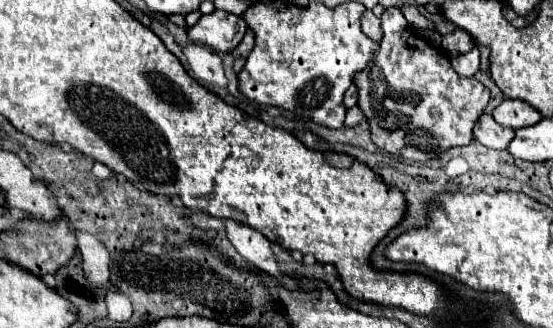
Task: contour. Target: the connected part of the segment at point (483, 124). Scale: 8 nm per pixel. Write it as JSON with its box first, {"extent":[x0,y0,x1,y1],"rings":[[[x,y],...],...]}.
{"extent":[473,114,515,150],"rings":[[[481,114],[481,118],[475,122],[473,128],[475,140],[493,150],[507,150],[509,142],[513,140],[513,134],[515,134],[513,128],[499,126],[491,114]]]}

